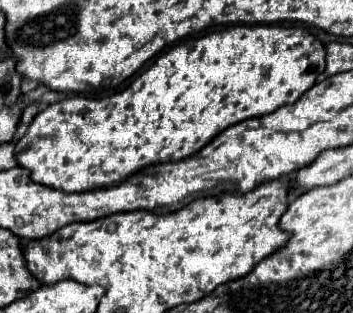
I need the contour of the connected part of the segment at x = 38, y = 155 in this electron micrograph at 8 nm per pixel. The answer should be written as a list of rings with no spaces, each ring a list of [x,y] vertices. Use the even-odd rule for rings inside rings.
[[[226,27],[198,39],[186,39],[162,53],[152,67],[140,73],[124,91],[108,97],[68,97],[40,111],[26,135],[16,143],[16,159],[30,169],[36,183],[66,193],[90,191],[120,183],[124,177],[166,161],[180,161],[208,145],[218,131],[244,119],[262,117],[280,105],[294,103],[306,93],[326,67],[326,49],[302,27]]]

